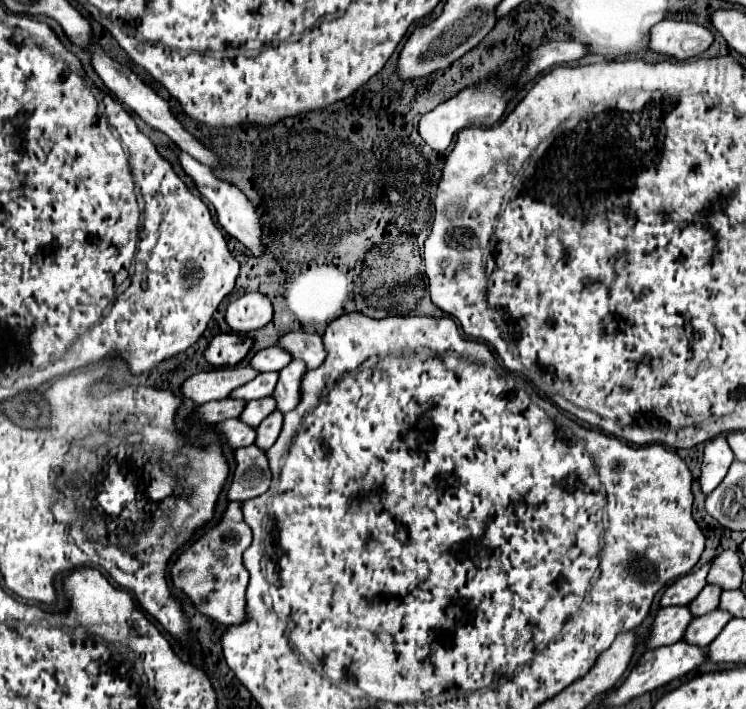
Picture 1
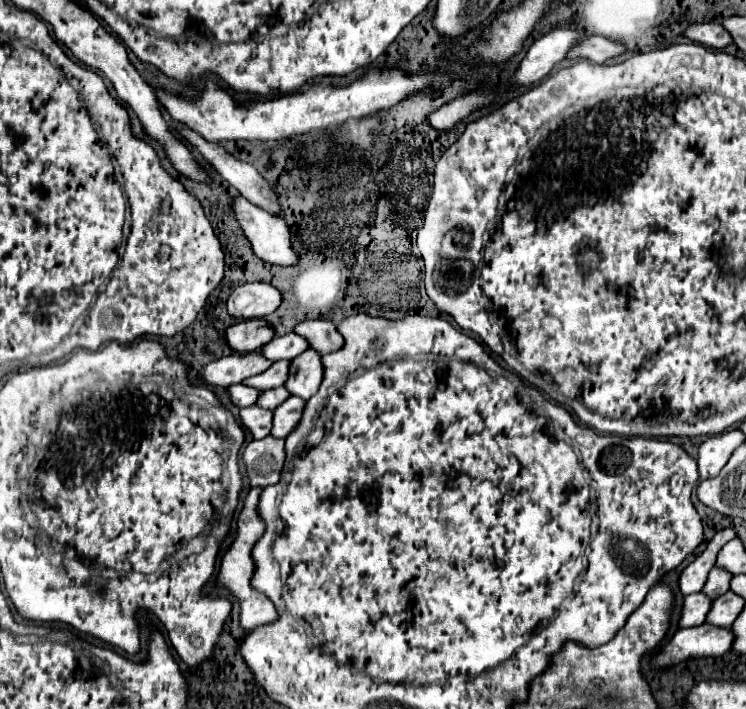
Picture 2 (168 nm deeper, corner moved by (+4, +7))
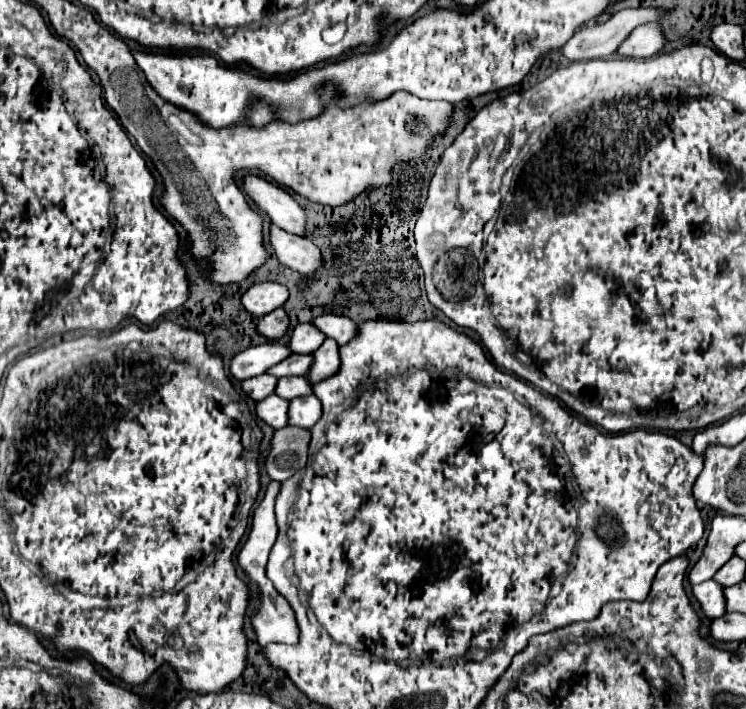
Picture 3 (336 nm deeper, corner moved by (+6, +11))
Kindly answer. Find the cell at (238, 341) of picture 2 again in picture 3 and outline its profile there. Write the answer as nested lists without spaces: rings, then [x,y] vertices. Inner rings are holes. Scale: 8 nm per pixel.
[[[278,308],[274,312],[270,312],[268,316],[260,318],[258,322],[258,332],[270,340],[278,340],[286,334],[288,330],[288,324],[290,324],[290,318],[286,314],[284,308]]]

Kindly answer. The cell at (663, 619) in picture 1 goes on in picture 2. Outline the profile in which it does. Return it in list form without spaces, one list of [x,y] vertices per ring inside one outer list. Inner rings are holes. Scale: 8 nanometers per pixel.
[[[702,592],[686,596],[684,604],[682,604],[682,610],[680,610],[678,628],[688,628],[688,626],[704,624],[704,618],[708,614],[710,604],[712,604],[712,600],[708,596],[702,596]]]

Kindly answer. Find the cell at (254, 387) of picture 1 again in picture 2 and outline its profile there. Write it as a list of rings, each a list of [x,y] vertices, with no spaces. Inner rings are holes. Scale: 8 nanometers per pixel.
[[[280,360],[280,362],[274,362],[268,370],[264,370],[262,374],[256,374],[256,376],[250,376],[248,380],[244,380],[246,386],[252,386],[256,390],[270,390],[270,388],[278,388],[284,384],[284,380],[288,378],[288,360]]]

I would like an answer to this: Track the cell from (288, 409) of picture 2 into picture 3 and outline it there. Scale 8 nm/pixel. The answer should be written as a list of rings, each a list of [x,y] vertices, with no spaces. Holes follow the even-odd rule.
[[[314,394],[290,400],[290,426],[312,428],[320,420],[320,416],[322,404]]]

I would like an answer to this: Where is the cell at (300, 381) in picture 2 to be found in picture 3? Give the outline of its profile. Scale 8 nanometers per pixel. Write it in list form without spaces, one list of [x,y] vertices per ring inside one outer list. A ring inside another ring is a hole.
[[[326,338],[324,344],[314,352],[314,368],[306,374],[312,384],[322,382],[330,376],[334,376],[340,368],[340,354],[338,354],[338,342],[332,338]]]

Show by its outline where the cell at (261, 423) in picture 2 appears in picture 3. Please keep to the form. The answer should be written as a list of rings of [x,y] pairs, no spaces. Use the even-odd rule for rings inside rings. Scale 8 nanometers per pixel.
[[[270,394],[266,400],[258,402],[256,406],[258,418],[276,430],[284,428],[288,426],[288,404],[290,404],[288,400],[282,400],[280,396]]]

